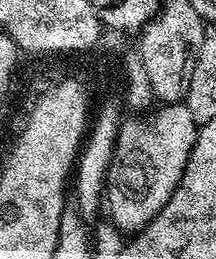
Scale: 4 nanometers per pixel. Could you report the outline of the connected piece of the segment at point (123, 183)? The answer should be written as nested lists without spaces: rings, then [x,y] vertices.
[[[164,103],[156,108],[124,119],[118,131],[107,177],[106,213],[108,209],[111,223],[121,231],[143,230],[166,207],[186,171],[188,156],[196,142],[198,126],[187,105]]]

